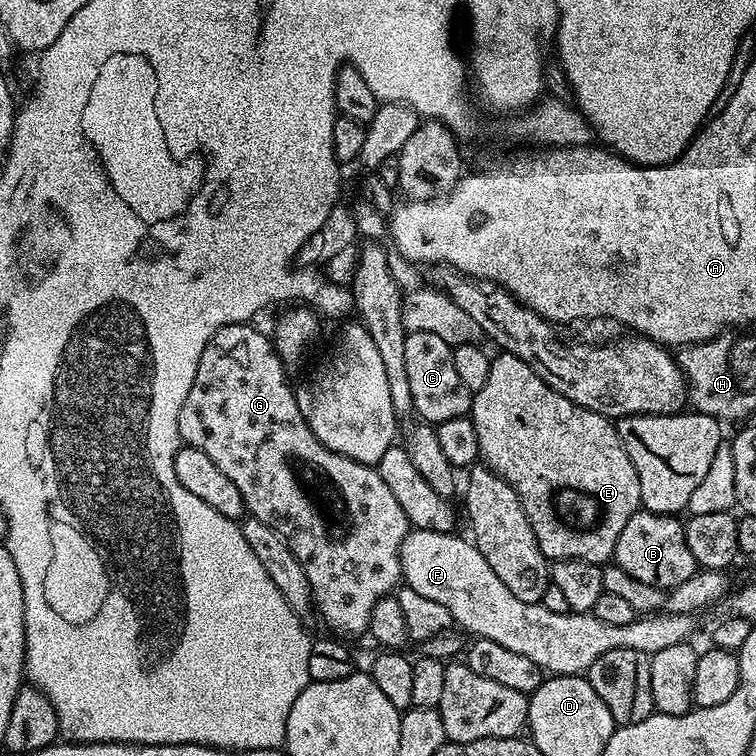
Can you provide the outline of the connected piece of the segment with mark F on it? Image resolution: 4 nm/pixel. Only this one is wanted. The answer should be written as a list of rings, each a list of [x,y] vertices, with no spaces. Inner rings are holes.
[[[417,528],[409,531],[408,536],[400,547],[400,574],[403,583],[409,588],[418,590],[425,598],[431,598],[433,602],[439,602],[441,606],[446,606],[450,610],[453,621],[465,633],[473,632],[473,637],[490,642],[498,642],[498,646],[506,646],[506,650],[514,650],[514,654],[522,654],[530,658],[545,673],[558,676],[574,676],[587,673],[588,667],[606,650],[642,650],[646,653],[666,650],[666,646],[678,646],[689,639],[692,632],[693,617],[686,614],[674,614],[667,610],[651,616],[640,616],[630,626],[610,626],[602,622],[602,618],[592,615],[591,612],[555,612],[546,610],[543,602],[531,604],[522,602],[522,598],[514,598],[506,586],[490,570],[490,562],[482,558],[482,554],[476,548],[471,539],[456,536],[452,532],[431,532]]]

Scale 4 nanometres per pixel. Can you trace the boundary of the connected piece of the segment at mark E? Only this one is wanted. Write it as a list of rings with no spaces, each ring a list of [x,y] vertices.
[[[500,352],[493,355],[491,361],[486,386],[473,395],[470,413],[474,430],[478,430],[480,460],[516,491],[534,530],[534,538],[538,538],[538,546],[550,562],[585,560],[607,565],[616,555],[618,534],[622,534],[626,522],[642,508],[638,474],[618,438],[615,423],[550,390],[522,358]]]

